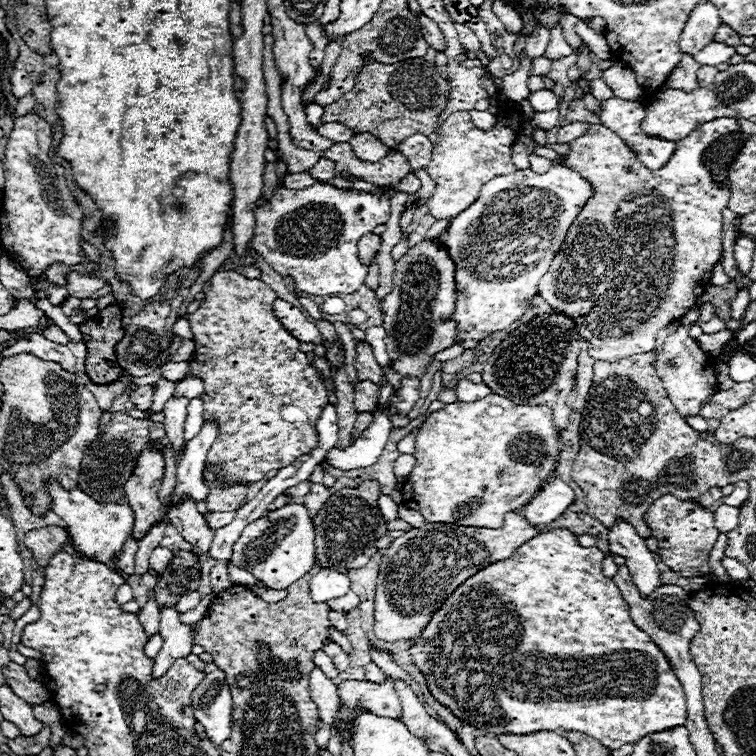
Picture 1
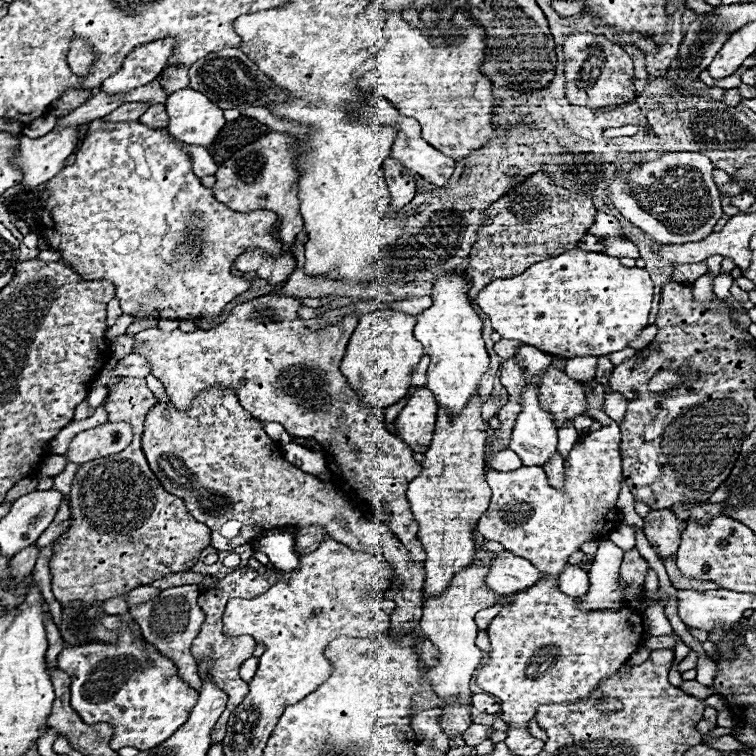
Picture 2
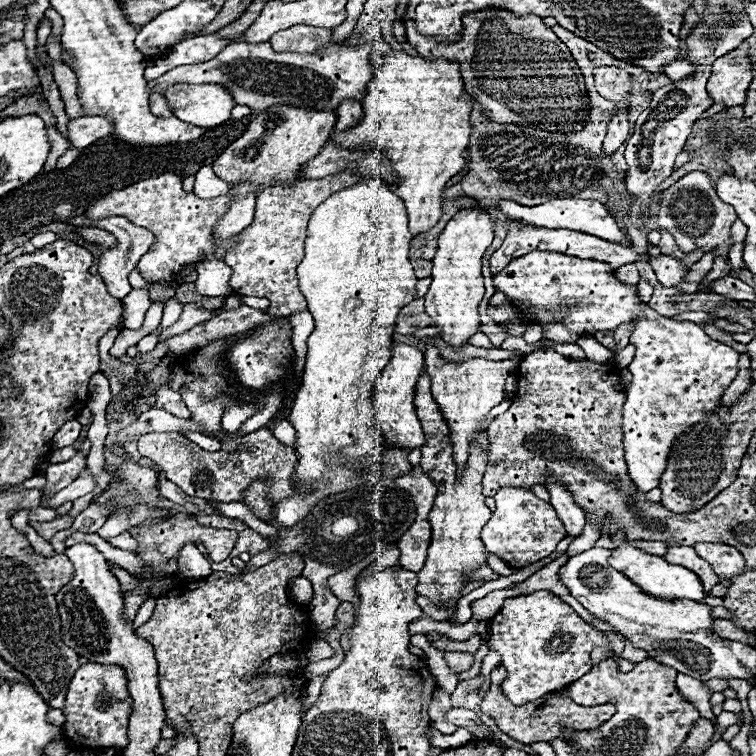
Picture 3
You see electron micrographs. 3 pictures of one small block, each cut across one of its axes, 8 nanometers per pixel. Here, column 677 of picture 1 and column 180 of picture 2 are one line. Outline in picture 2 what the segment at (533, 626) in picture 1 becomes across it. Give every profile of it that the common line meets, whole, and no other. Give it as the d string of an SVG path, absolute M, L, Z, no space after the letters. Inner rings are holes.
M104 614L96 618L104 628L116 630L118 640L116 644L108 642L88 642L80 646L66 644L64 650L58 654L58 668L68 672L72 678L70 684L70 704L78 712L78 716L86 724L108 722L114 728L114 736L110 740L112 750L120 750L124 746L134 746L138 750L148 750L172 736L180 724L184 724L184 680L178 676L176 666L168 656L160 654L152 644L144 638L136 638L126 620L118 614Z

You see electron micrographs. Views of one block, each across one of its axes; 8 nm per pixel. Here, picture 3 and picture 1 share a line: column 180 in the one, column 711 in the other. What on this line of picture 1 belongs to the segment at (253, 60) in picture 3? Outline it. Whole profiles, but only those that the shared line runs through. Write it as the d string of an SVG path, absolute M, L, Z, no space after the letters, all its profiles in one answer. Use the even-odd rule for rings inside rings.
M700 66L696 80L698 80L700 86L708 86L708 84L714 82L714 76L716 76L716 74L718 74L718 70L716 70L714 66Z

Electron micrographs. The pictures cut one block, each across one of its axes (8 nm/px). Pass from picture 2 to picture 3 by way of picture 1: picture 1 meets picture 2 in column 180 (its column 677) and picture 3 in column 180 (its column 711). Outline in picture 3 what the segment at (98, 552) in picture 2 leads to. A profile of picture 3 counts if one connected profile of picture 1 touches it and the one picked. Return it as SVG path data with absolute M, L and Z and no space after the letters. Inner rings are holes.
M168 510L166 518L148 518L140 524L132 526L128 532L138 542L136 554L146 562L148 574L158 572L162 576L174 576L174 574L180 572L178 570L178 552L182 550L184 544L188 544L188 542L204 544L210 558L214 562L222 562L222 560L228 558L228 554L232 552L232 548L236 544L236 538L238 538L238 534L234 530L216 530L216 528L210 528L210 526L202 526L192 516L182 514L178 510Z

